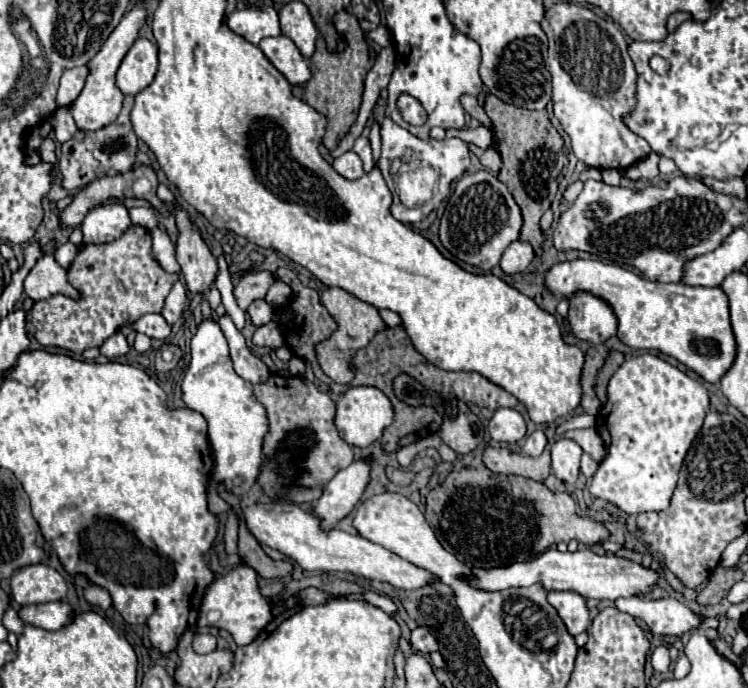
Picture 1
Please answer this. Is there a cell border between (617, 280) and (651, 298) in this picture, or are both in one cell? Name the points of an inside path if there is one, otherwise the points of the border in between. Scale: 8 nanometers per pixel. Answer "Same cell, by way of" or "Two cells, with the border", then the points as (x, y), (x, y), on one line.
Same cell, by way of (625, 278)

